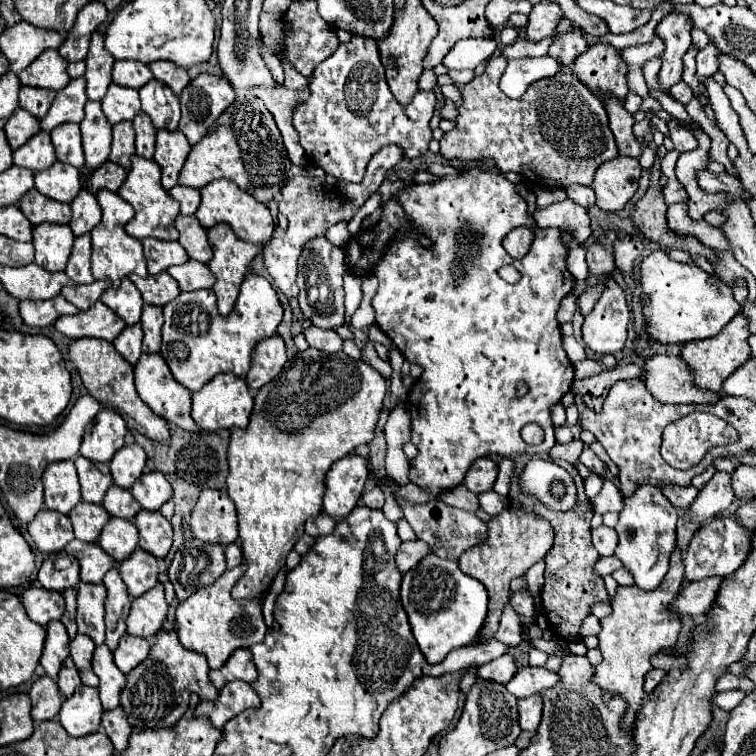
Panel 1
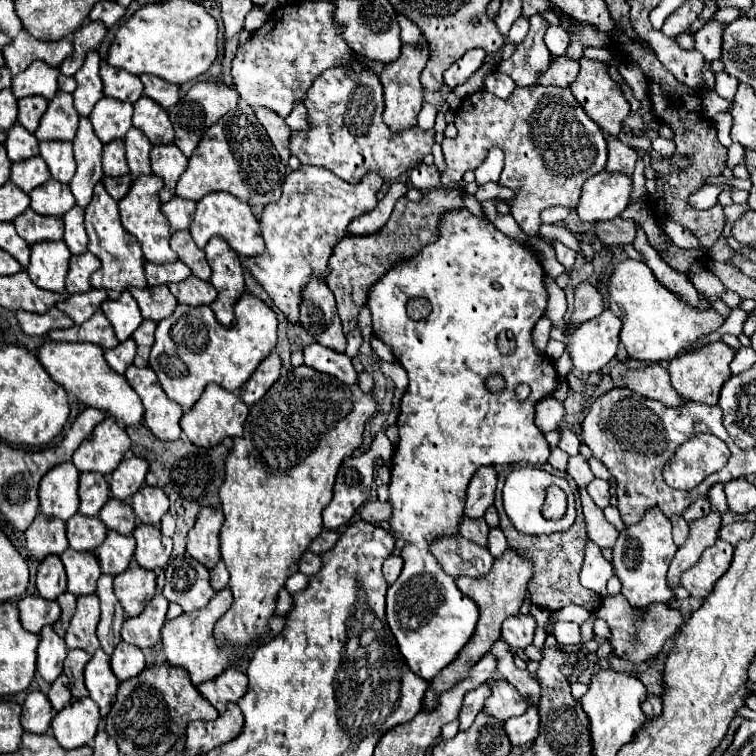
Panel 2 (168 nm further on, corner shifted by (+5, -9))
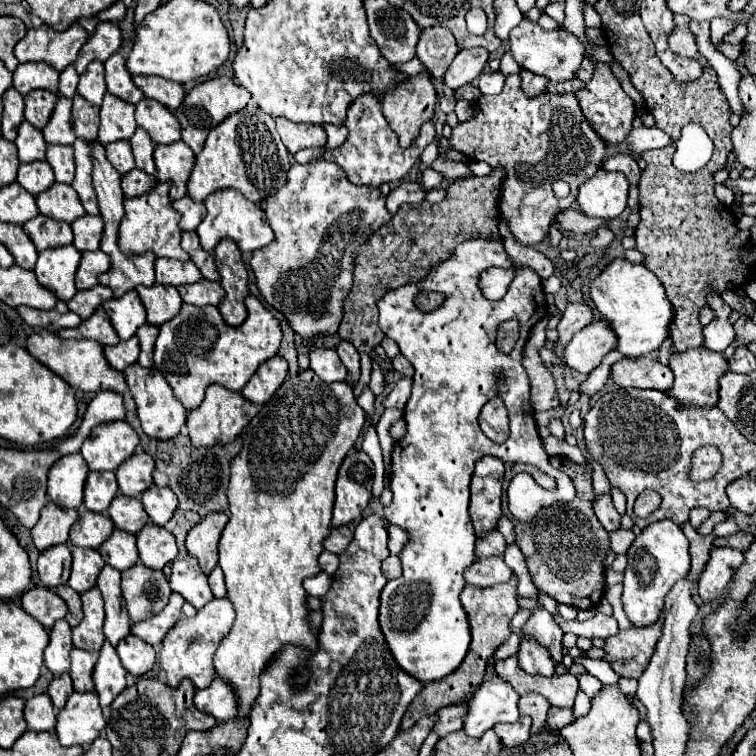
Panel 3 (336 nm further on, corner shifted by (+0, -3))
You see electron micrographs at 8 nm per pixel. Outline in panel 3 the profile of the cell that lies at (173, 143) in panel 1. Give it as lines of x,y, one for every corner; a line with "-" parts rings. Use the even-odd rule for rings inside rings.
184,141
170,145
156,145
154,149
156,177
158,181
170,183
170,199
178,201
186,195
186,183
194,169
194,153

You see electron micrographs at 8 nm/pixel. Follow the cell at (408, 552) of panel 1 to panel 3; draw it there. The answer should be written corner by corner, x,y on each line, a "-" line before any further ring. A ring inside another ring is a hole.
388,557
382,561
382,573
386,579
396,579
402,575
402,565
400,565
400,557

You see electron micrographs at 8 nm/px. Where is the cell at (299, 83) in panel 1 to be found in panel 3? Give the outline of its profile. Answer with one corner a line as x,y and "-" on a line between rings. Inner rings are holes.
324,125
326,133
328,133
328,143
326,143
326,149
338,149
346,137
348,137
348,129
342,125

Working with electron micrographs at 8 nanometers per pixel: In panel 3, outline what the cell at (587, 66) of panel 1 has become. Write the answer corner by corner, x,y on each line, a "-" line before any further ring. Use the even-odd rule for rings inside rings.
596,63
594,77
590,79
590,83
584,85
584,89
580,89
576,93
576,99
580,103
580,109
582,109
584,117
588,119
592,129
604,141
608,141
608,143
622,143
626,139
626,135
632,131
632,121
636,117
634,101
622,91
618,79
612,75
612,71
610,71
610,67
606,63

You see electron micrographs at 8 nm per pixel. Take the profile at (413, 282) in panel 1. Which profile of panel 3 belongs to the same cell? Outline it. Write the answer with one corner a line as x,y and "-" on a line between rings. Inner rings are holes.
468,239
462,245
458,245
458,249
448,261
444,261
442,265
436,265
424,281
420,281
418,285
408,285
408,287
390,291
378,301
380,329
384,331
386,337
398,343
400,353
414,367
412,397
408,399
408,405
404,409
408,433
394,443
394,451
392,451
390,489
394,493
394,499
388,507
384,507
384,515
388,523
408,533
408,543
400,551
404,573
400,579
388,581
386,587
382,589
378,621
396,665
422,683
438,681
450,675
462,663
470,645
470,625
460,605
460,593
466,585
464,571
474,563
476,537
474,537
474,529
468,513
468,497
470,497
468,487
470,487
470,477
472,477
476,459
484,455
496,455
502,461
522,461
526,465
538,467
540,471
546,471
546,467
550,465
548,455
542,447
542,439
536,429
534,409
530,405
530,383
522,367
522,349
528,341
530,327
538,323
538,319
542,319
546,313
542,283
532,269
524,267
516,271
514,281
510,283
508,293
502,299
488,301
478,289
480,271
488,267
502,267
502,269
512,267
512,259
504,251
502,241
-
420,291
440,291
440,293
448,293
448,297
438,309
424,313
414,305
414,297
-
508,319
516,319
520,323
520,339
508,355
502,355
496,349
494,341
496,341
498,325
-
496,395
502,397
510,417
510,437
502,445
492,443
482,433
476,419
480,415
482,405
486,405

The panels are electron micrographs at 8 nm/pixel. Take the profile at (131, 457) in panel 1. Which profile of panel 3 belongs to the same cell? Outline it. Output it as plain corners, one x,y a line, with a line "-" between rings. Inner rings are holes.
144,451
134,453
116,469
120,491
128,497
140,497
148,487
152,487
152,471
154,459

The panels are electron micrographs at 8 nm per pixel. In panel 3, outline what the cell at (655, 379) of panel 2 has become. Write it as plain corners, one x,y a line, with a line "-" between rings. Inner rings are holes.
640,357
640,359
622,359
610,369
612,381
618,387
636,387
636,389
670,389
674,375
668,365
662,365
656,359

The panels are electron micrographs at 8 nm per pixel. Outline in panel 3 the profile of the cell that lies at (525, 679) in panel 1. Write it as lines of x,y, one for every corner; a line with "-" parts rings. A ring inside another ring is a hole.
500,677
486,679
468,701
464,717
464,733
470,737
482,737
496,723
514,723
518,713
520,695
512,685
506,685

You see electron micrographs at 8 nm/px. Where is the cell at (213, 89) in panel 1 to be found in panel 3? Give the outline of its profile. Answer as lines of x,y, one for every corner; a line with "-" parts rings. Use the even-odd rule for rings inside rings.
210,79
204,83
198,83
182,101
182,105
176,109
176,117
182,125
182,141
198,155
204,147
206,135
210,133
210,129
214,129
216,125
220,125
226,117
230,117
232,113
244,109
250,101
250,93
246,93
246,89
242,89
240,85
236,85
232,79

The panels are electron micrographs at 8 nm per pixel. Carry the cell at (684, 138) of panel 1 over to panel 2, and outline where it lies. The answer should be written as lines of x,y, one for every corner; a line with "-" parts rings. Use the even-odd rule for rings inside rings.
657,137
657,139
653,139
653,149
655,149
657,153
661,153
663,157
671,157
673,151
675,151
675,143
669,141
669,139

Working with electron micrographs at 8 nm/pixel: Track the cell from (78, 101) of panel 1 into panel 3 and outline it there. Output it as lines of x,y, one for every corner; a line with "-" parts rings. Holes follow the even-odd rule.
60,97
48,125
42,129
46,143
52,145
72,145
76,141
72,129
72,99

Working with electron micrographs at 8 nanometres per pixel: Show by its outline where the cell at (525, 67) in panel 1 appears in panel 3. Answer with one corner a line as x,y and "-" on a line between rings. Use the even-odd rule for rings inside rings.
500,71
496,73
482,73
478,77
478,89
484,93
484,95
498,95
502,91
502,85
504,85
504,75

